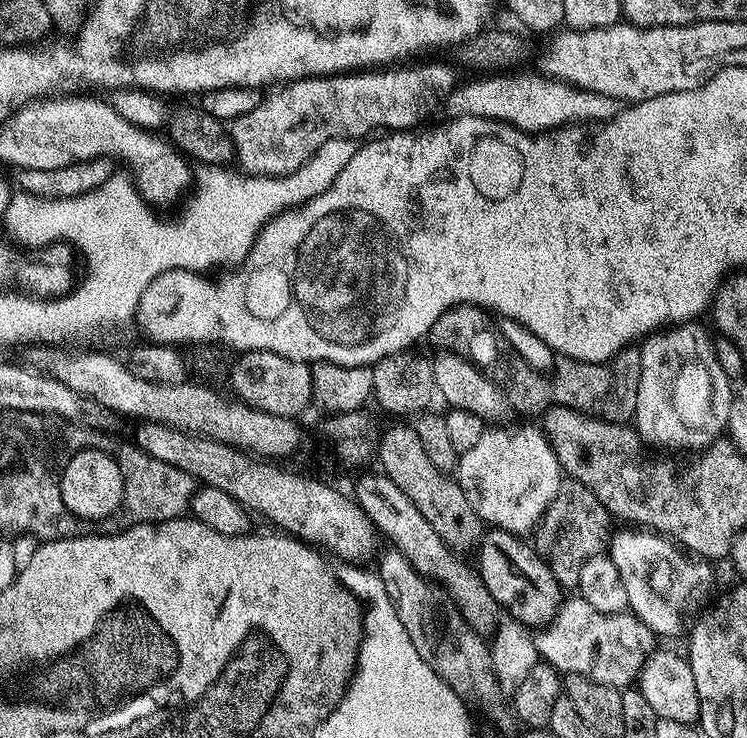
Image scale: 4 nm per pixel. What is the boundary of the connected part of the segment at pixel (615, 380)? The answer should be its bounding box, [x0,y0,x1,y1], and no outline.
[544,346,642,424]

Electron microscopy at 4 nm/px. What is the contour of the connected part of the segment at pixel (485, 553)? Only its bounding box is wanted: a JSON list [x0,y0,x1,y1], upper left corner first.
[474,529,562,626]

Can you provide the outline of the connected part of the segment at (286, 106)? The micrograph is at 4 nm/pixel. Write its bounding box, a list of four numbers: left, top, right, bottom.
[230,64,458,176]

